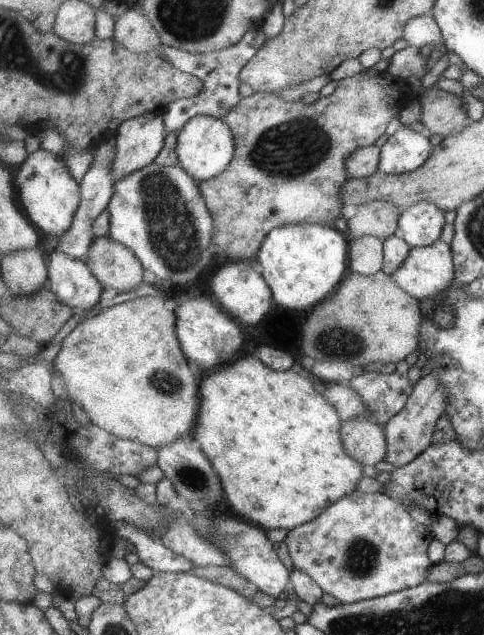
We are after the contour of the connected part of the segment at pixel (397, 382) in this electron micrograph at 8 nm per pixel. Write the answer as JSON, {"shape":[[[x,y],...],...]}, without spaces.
{"shape":[[[359,371],[349,383],[362,395],[370,413],[386,424],[404,409],[416,384],[416,381],[408,379],[407,373],[380,374],[366,371]]]}

